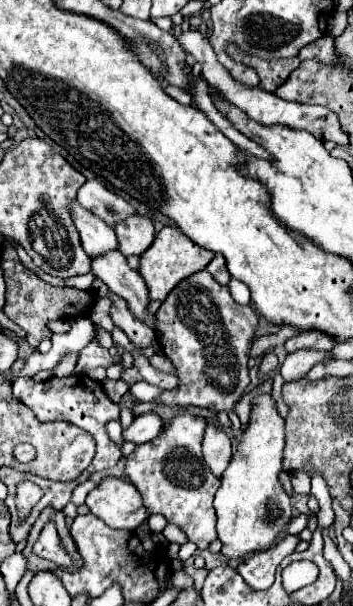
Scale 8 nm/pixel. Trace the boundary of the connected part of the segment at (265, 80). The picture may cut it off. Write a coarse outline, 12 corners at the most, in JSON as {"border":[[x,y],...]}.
{"border":[[234,44],[227,52],[259,74],[259,88],[273,92],[299,66],[299,58],[261,60]]}

